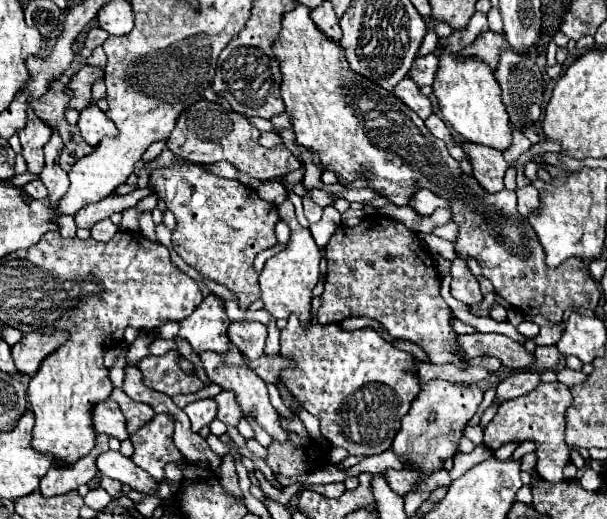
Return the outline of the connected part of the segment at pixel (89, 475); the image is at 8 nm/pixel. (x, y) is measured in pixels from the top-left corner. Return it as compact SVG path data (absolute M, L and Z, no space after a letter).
M98 434L94 450L88 456L80 458L80 462L72 466L52 466L40 480L40 492L44 494L44 498L68 494L78 486L88 484L98 474L96 456L106 450L108 450L108 438L104 438L104 434Z

